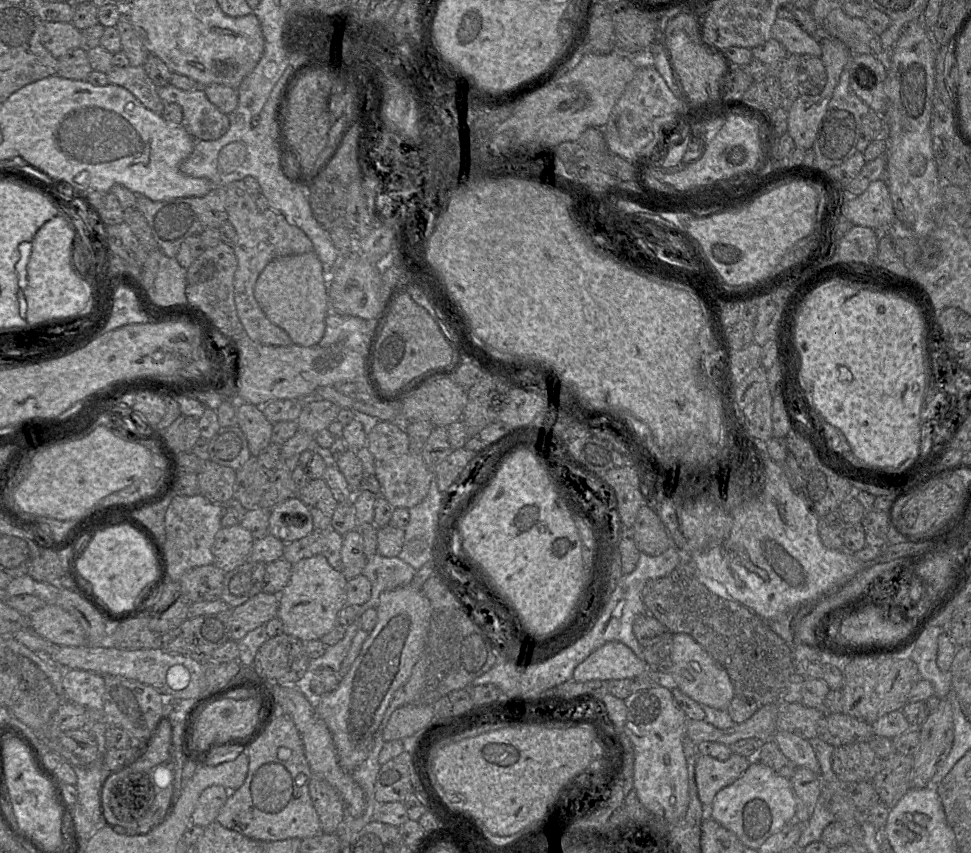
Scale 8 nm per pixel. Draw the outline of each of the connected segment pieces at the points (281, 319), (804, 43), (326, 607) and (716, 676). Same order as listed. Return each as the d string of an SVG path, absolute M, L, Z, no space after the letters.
M314 251L303 254L278 257L269 262L262 270L256 281L254 287L254 297L258 302L259 306L261 307L261 309L263 310L263 312L265 313L265 315L267 316L267 318L274 325L283 329L289 335L293 344L309 347L318 344L321 338L323 337L325 331L325 319L327 314L329 313L328 275L324 273L322 263Z
M777 18L772 26L772 38L779 41L788 54L809 54L821 57L822 48L815 39L798 25L785 18Z
M323 554L293 564L288 584L279 594L278 618L284 633L302 642L321 640L338 624L340 611L347 604L348 579L335 569Z
M686 633L673 634L670 659L672 666L668 674L668 683L671 687L678 688L700 705L727 710L735 696L733 684L727 671L699 643Z

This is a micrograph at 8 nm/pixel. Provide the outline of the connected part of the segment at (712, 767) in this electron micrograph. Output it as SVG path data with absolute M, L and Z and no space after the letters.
M735 753L724 761L700 755L695 766L695 782L701 803L710 807L716 794L738 779L747 770L751 760Z

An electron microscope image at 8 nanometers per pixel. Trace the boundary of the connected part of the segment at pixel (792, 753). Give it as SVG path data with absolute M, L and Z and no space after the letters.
M776 731L773 740L798 768L808 768L820 776L820 765L809 740L786 731Z

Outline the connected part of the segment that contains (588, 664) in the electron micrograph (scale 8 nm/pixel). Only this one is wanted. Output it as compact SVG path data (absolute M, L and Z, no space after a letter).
M611 641L596 649L581 662L575 668L572 678L577 682L631 679L649 667L628 646Z

